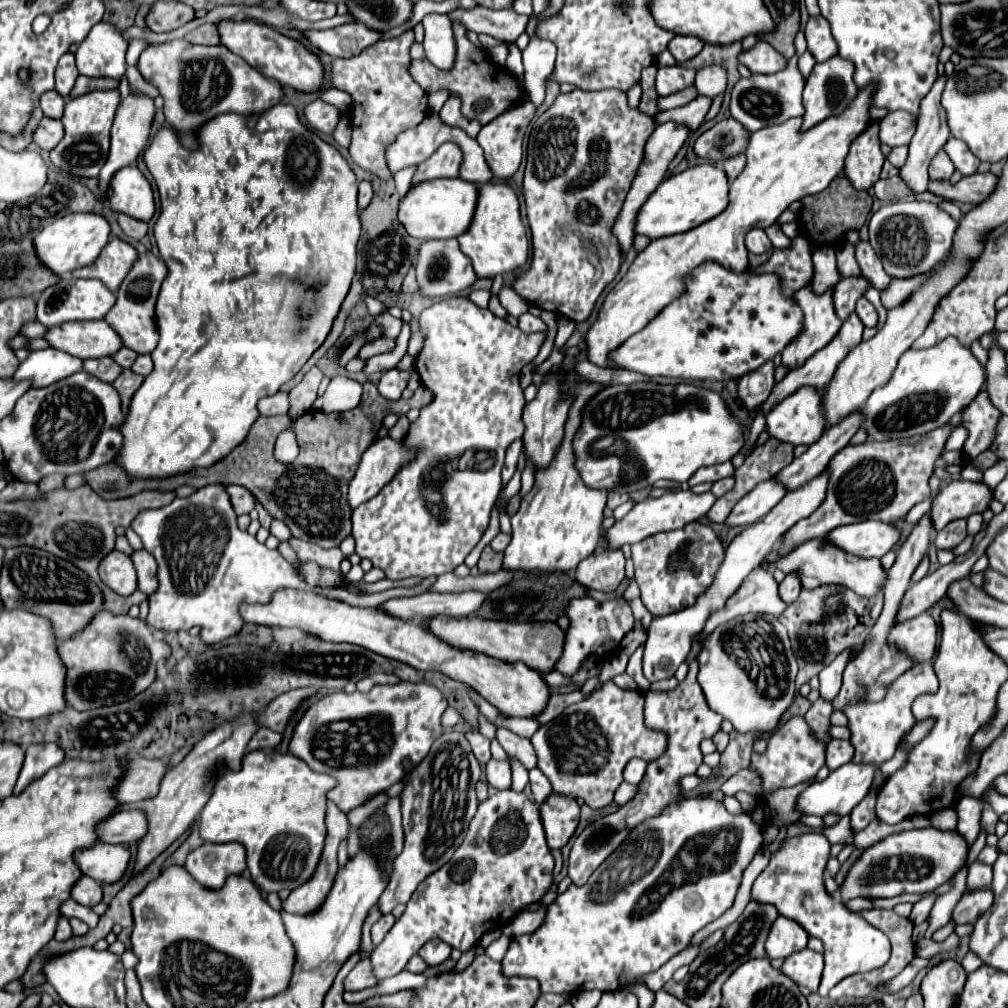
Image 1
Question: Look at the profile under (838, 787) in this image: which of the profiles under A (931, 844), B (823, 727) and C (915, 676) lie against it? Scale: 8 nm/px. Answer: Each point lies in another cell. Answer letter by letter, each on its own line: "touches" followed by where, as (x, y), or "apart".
A: apart
B: apart
C: touches (864, 764)

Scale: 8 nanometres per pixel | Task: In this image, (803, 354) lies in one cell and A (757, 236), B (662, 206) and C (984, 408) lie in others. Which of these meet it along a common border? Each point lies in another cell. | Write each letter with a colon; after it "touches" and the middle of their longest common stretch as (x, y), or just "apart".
A: apart
B: apart
C: apart

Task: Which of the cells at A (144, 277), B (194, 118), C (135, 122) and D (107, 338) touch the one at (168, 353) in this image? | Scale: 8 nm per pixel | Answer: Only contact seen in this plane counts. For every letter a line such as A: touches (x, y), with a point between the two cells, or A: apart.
A: touches (156, 301)
B: touches (214, 117)
C: touches (147, 143)
D: apart

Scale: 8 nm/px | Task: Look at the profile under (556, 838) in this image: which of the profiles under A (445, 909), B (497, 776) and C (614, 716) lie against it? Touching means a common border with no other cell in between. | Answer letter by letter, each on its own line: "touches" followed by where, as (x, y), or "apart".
A: touches (543, 828)
B: apart
C: touches (563, 794)

